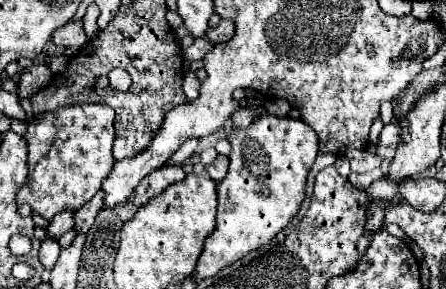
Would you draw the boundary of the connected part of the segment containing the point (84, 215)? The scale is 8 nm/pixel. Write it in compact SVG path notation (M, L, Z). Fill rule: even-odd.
M98 191L92 201L88 201L82 209L78 209L78 213L74 213L74 231L76 233L88 233L98 211L102 209L102 199L104 199L104 193Z

